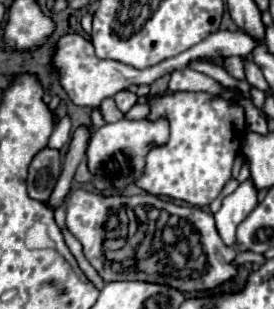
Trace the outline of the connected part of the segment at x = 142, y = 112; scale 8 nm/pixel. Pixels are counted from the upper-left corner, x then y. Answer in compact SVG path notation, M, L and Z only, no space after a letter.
M140 101L140 103L136 103L124 117L126 119L132 119L132 121L142 121L142 119L146 119L148 117L148 103L146 101Z

